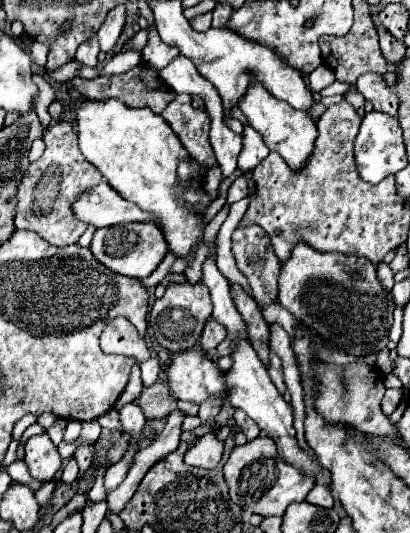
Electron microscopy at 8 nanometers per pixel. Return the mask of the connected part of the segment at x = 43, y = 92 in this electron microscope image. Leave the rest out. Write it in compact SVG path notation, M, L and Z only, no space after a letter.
M33 74L33 84L37 86L37 94L35 94L35 98L33 98L33 106L35 106L35 112L37 112L42 126L47 128L52 121L48 107L49 104L55 100L55 94L53 94L51 84L49 84L49 82L45 80L45 76L41 76L41 74Z

